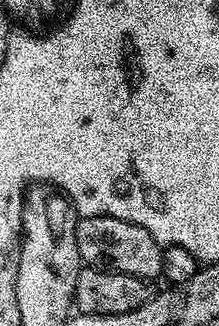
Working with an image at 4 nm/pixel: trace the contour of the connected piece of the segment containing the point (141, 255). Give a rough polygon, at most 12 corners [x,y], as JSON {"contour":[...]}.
{"contour":[[81,217],[82,262],[161,277],[162,245],[135,223]]}

